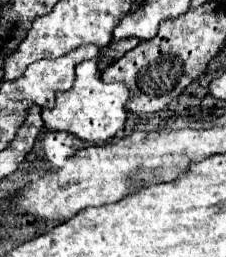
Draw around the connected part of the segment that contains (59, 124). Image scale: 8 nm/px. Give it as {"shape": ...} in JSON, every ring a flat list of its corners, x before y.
{"shape":[[103,56,83,60,77,66,77,80,71,90,57,92,53,108,43,108,41,118,47,130,63,130,69,132,89,144,105,144,109,142,123,126,127,118,127,102,129,102,129,88,123,82,103,82,99,62]]}

